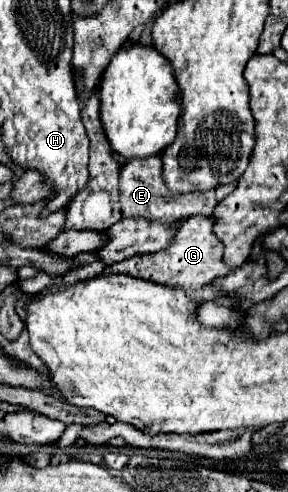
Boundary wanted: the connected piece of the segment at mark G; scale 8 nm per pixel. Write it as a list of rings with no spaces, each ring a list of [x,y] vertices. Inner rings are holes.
[[[189,216],[185,220],[181,220],[177,234],[173,238],[173,242],[155,252],[155,254],[143,254],[143,256],[133,256],[131,260],[113,264],[111,268],[105,268],[99,276],[111,276],[111,274],[131,274],[135,278],[143,278],[143,280],[151,280],[155,284],[163,284],[163,286],[179,286],[187,292],[187,296],[191,296],[195,302],[207,302],[207,300],[215,300],[219,296],[223,296],[223,292],[217,292],[217,288],[213,288],[213,280],[227,274],[227,266],[223,264],[223,244],[219,242],[219,238],[213,234],[213,218],[207,216]]]

